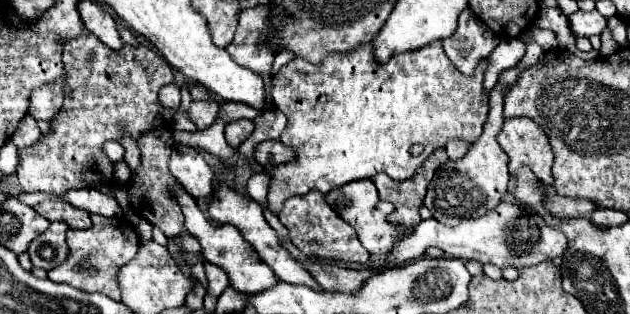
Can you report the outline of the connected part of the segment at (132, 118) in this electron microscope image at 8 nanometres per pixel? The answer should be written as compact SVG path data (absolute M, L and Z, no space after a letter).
M81 32L81 36L69 40L63 46L63 62L65 62L65 100L57 116L51 120L51 132L41 136L33 148L17 150L17 178L23 192L51 192L65 194L71 188L83 188L85 182L111 182L113 180L113 162L103 154L103 144L107 140L119 140L123 134L131 138L139 138L145 130L157 128L161 118L161 104L157 100L157 92L161 86L173 80L173 70L165 58L159 58L147 46L131 46L123 44L121 50L111 50L91 32Z

